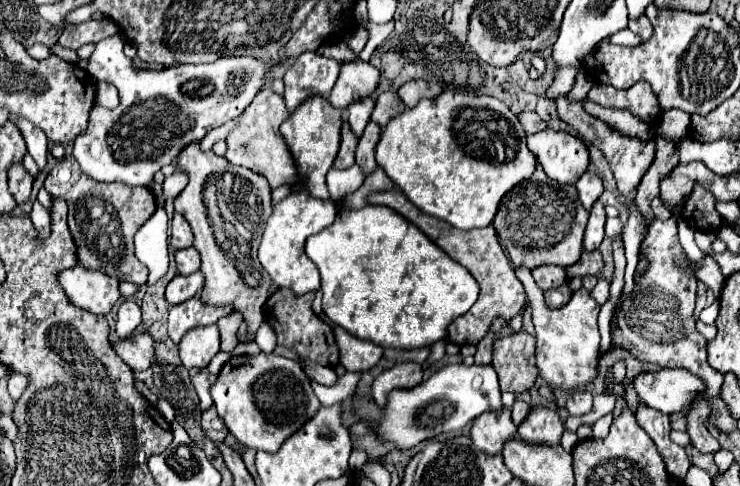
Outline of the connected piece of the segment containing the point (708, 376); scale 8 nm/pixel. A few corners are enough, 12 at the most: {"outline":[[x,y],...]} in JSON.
{"outline":[[654,219],[608,351],[684,367],[718,397],[696,329],[698,281],[674,265],[676,219]]}

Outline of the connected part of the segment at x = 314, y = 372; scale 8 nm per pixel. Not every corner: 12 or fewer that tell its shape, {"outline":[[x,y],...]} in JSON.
{"outline":[[308,363],[304,373],[320,385],[334,385],[332,367]]}

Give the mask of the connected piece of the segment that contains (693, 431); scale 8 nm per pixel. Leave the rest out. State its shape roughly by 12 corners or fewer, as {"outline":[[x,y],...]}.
{"outline":[[698,399],[686,415],[692,447],[700,453],[720,451],[708,433],[710,409]]}

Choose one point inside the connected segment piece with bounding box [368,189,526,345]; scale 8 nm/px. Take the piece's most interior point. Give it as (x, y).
(501, 294)

